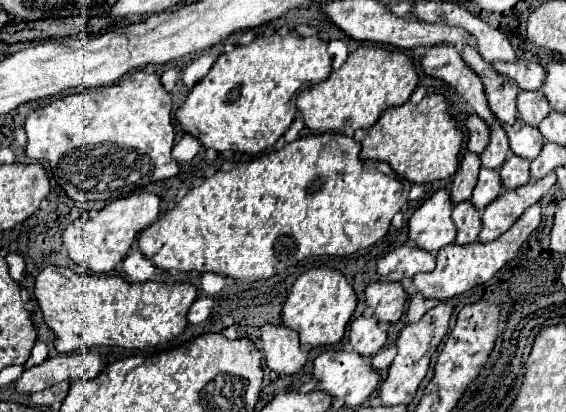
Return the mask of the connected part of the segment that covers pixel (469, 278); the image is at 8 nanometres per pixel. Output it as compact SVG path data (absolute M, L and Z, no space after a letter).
M535 204L533 208L529 208L529 212L525 212L525 216L521 216L521 220L517 220L517 224L513 224L513 228L509 228L503 236L499 236L499 240L493 240L489 244L473 242L467 246L449 244L447 248L439 250L435 270L429 274L417 274L413 278L413 284L425 298L435 298L435 300L449 300L453 296L459 296L471 290L473 286L485 284L495 276L495 272L499 272L507 262L511 262L517 256L523 240L527 240L529 234L539 224L541 224L541 208L539 204Z

